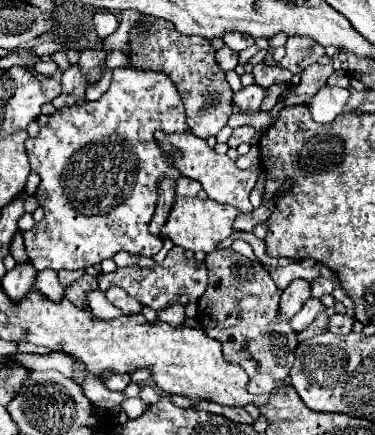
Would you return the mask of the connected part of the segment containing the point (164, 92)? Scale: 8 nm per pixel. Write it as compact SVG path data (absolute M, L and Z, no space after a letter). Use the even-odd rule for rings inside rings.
M135 67L115 69L111 87L97 101L87 101L81 107L63 107L49 117L49 123L41 127L39 135L33 137L27 147L31 171L41 177L35 199L45 211L45 219L23 233L27 257L37 271L87 269L103 259L111 259L119 251L153 257L163 247L163 241L149 233L149 221L155 211L161 179L177 179L181 173L173 169L173 163L167 163L167 157L159 149L153 137L157 129L165 133L189 131L183 103L169 77L163 73L137 71Z

